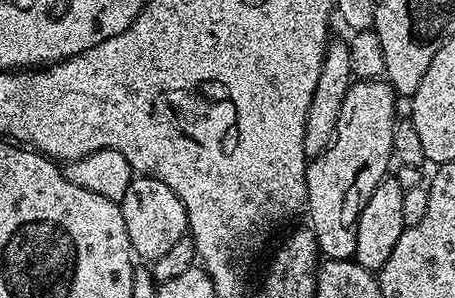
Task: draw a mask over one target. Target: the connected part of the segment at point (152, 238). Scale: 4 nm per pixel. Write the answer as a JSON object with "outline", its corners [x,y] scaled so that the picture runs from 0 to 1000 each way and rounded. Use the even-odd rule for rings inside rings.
{"outline":[[[330,594],[290,597],[288,617],[270,651],[266,691],[290,846],[308,872],[345,872],[413,785],[407,688],[393,671],[389,648],[380,648],[380,634],[363,621],[363,607],[345,607]]]}

